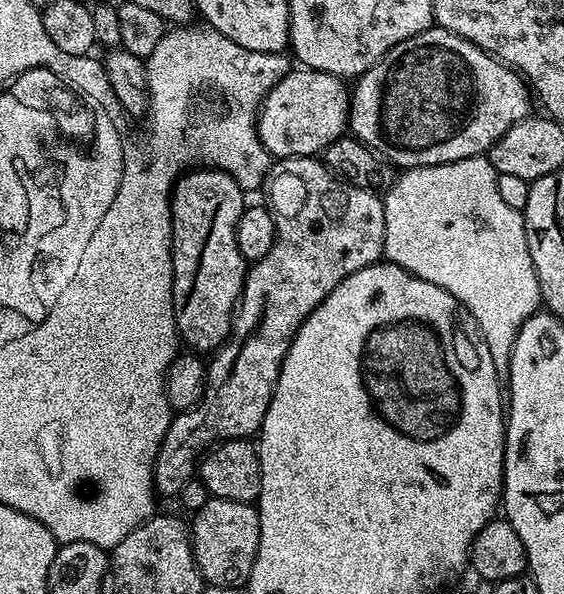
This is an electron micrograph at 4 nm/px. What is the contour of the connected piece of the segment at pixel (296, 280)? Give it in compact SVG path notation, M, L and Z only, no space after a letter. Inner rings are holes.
M315 156L276 159L267 169L266 192L266 203L275 218L275 241L269 254L254 261L247 269L231 322L231 334L206 361L207 381L203 396L194 408L175 412L171 417L171 425L157 450L153 466L155 491L160 497L178 497L185 482L196 475L197 461L212 446L225 440L245 440L258 433L269 410L285 354L305 318L341 281L349 278L349 274L357 274L357 270L365 266L380 263L383 256L385 210L382 199L370 188L359 188L340 180L322 159Z

